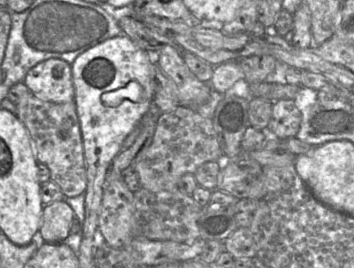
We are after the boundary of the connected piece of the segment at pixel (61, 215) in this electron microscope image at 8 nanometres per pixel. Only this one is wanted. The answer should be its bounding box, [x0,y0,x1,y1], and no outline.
[39,200,74,243]

